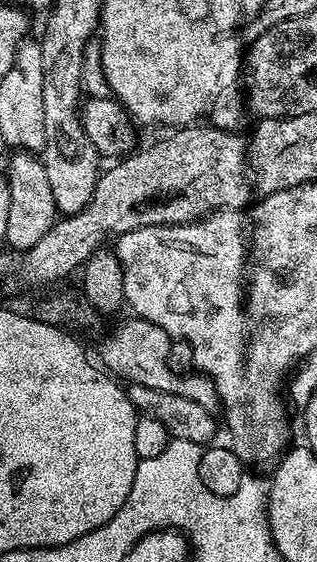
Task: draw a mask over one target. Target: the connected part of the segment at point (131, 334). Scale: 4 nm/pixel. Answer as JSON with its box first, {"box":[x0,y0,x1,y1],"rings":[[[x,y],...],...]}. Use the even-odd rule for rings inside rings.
{"box":[99,315,221,411],"rings":[[[138,315],[132,316],[130,319],[132,321],[121,322],[116,327],[115,333],[109,334],[104,339],[103,346],[99,349],[100,355],[103,356],[102,364],[105,366],[106,372],[124,382],[145,387],[157,387],[157,391],[176,393],[193,399],[193,403],[201,403],[201,407],[212,411],[218,410],[221,402],[210,377],[204,377],[195,371],[186,375],[169,371],[167,366],[169,347],[173,338],[161,327],[143,320]]]}

